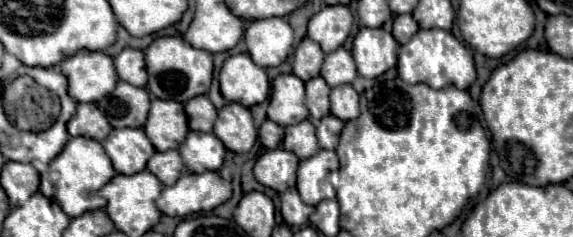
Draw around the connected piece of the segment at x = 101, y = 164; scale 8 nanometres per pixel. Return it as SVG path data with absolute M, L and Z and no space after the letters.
M72 137L62 153L50 161L48 171L40 175L40 193L52 197L52 201L56 201L64 213L68 213L68 217L80 217L86 211L106 207L106 201L98 197L96 191L102 189L114 175L116 171L112 169L112 161L108 161L108 155L98 141Z

